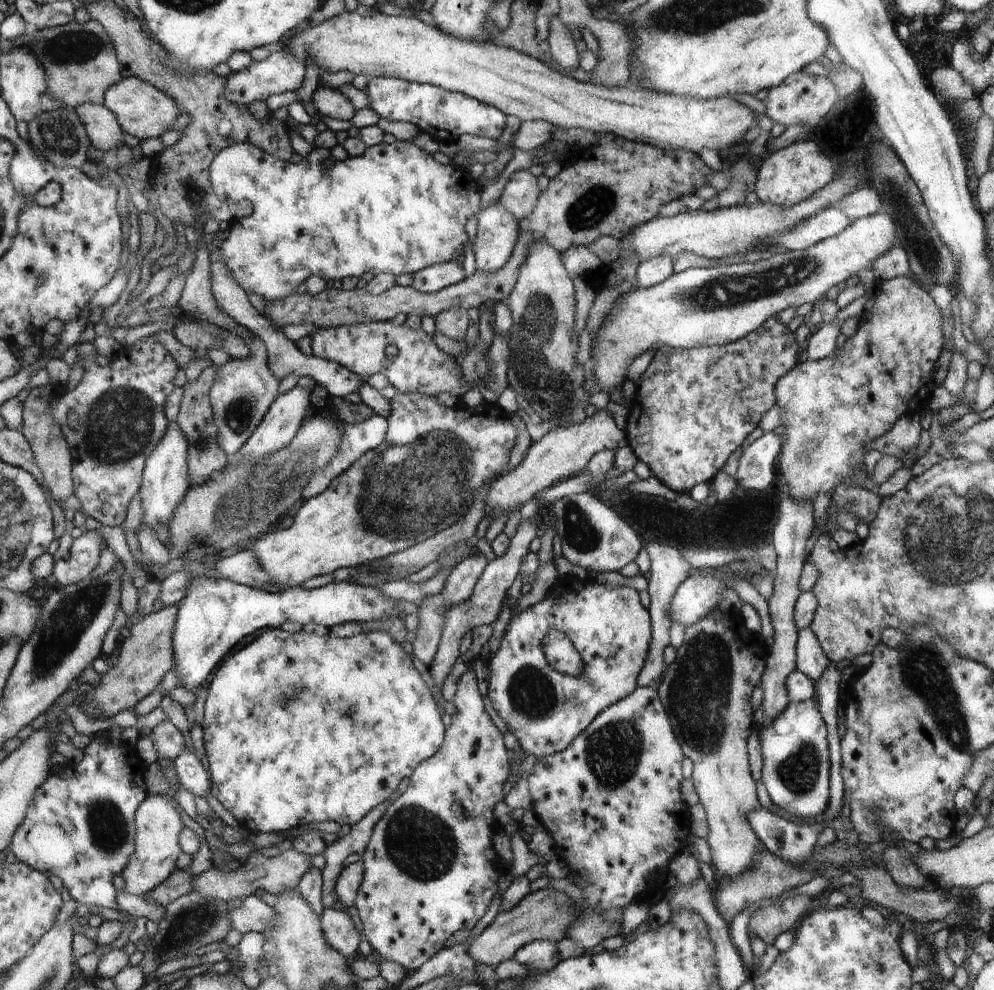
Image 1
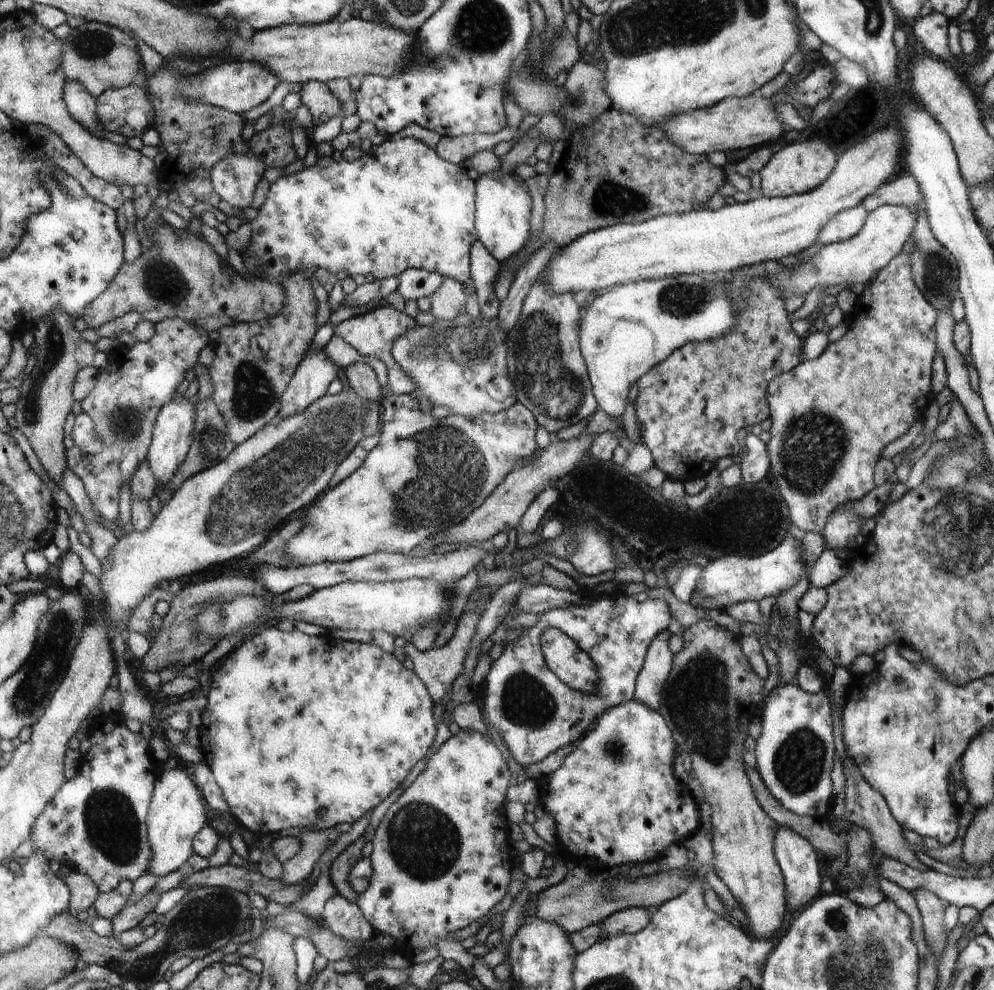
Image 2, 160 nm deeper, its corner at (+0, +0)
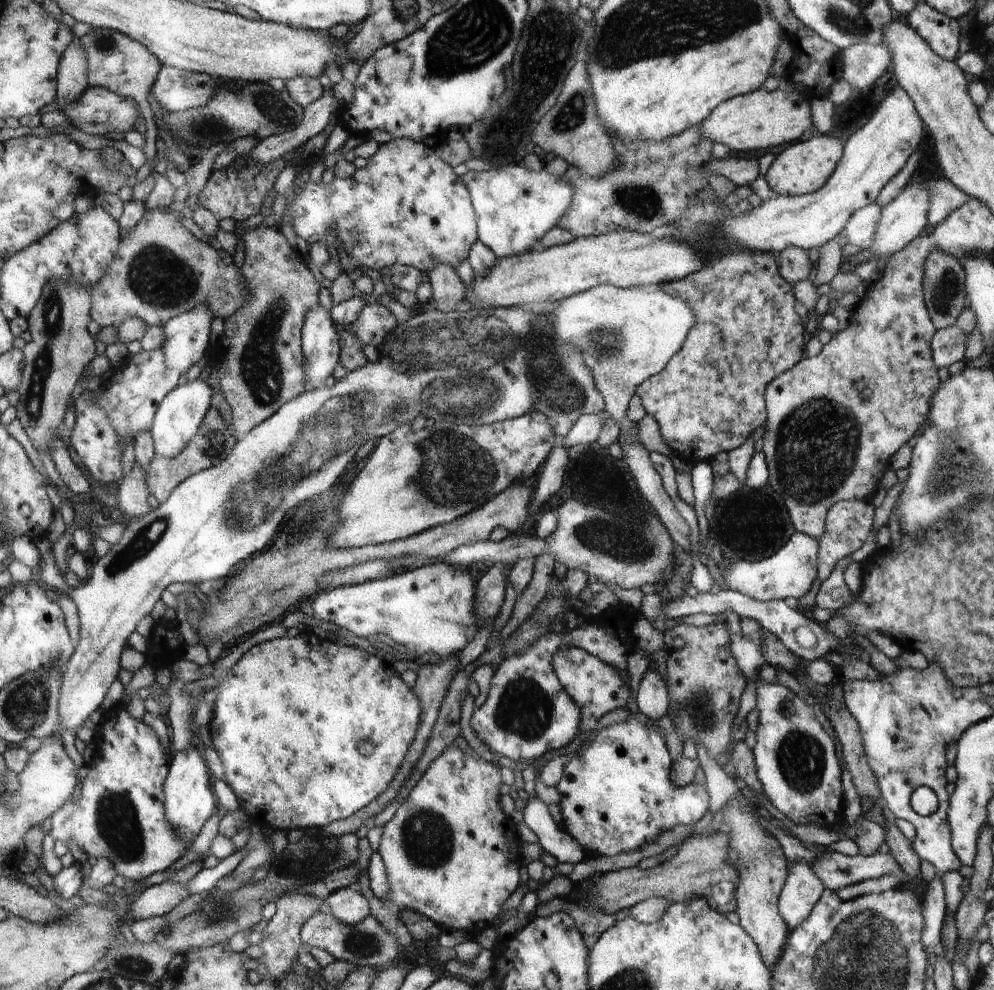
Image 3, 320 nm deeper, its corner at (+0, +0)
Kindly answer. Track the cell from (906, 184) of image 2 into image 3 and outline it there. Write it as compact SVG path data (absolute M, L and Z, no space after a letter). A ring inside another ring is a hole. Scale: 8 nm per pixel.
M942 177L925 182L931 192L930 224L942 224L957 208L960 208L969 196L963 193L950 180Z

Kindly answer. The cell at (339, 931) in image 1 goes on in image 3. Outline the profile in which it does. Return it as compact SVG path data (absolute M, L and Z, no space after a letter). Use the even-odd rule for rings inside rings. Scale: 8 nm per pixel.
M357 887L338 889L325 900L332 913L341 923L354 926L370 915L366 898Z

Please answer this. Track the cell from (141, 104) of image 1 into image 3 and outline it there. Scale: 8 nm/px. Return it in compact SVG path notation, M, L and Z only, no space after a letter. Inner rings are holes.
M88 87L78 103L62 110L73 126L96 136L135 129L135 100L102 87Z

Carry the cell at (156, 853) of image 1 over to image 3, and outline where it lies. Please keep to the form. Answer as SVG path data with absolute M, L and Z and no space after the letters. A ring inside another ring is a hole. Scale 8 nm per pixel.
M189 747L172 753L170 774L163 786L165 794L163 801L166 805L167 821L175 828L177 835L185 844L200 832L200 828L212 816L214 806L216 806L208 771L206 761L202 760L198 750L192 750Z

